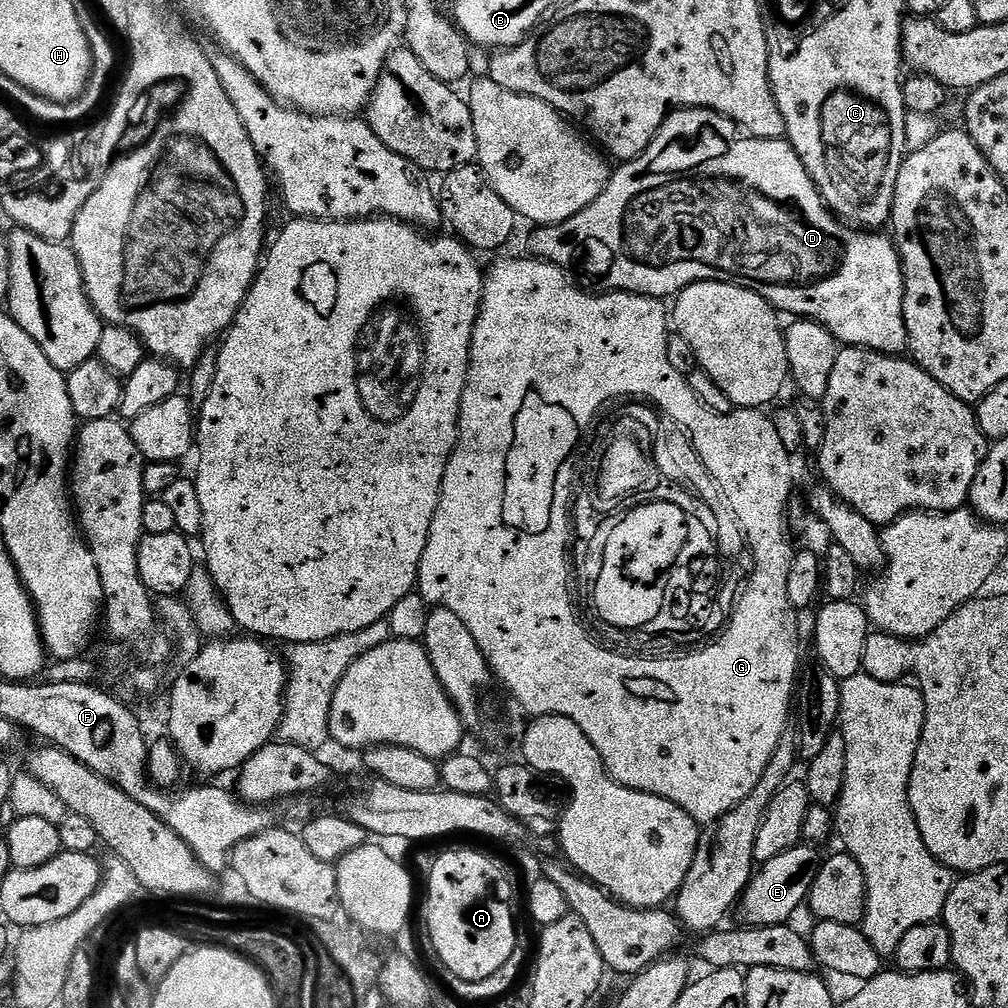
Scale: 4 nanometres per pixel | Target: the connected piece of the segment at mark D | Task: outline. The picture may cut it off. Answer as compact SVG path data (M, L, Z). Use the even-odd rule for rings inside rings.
M678 108L669 112L658 134L641 156L621 163L617 168L620 169L617 172L615 169L609 175L608 184L602 190L602 194L598 194L598 198L594 198L594 202L586 206L586 210L574 214L574 218L570 218L565 224L550 224L535 229L536 233L528 240L533 257L558 265L575 277L581 285L592 290L633 292L639 296L675 298L680 295L683 288L689 288L692 284L700 283L701 280L720 280L723 284L737 284L754 290L754 294L762 294L762 298L766 298L766 302L770 302L773 308L781 313L789 312L789 317L813 320L815 324L821 324L841 345L869 348L875 352L882 352L885 356L898 356L907 349L908 335L904 322L904 271L900 265L900 256L896 252L895 243L887 235L877 234L872 230L864 233L837 219L832 209L824 203L819 188L810 178L806 166L798 158L798 154L787 139L757 140L755 136L741 131L733 120L727 120L725 116L712 112L709 108Z

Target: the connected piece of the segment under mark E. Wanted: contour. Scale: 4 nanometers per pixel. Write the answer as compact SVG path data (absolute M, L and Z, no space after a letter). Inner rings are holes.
M797 846L770 858L753 871L752 881L744 889L738 901L738 912L744 915L743 923L748 926L778 926L787 924L799 908L805 907L808 891L816 877L816 869L822 856L812 846Z

